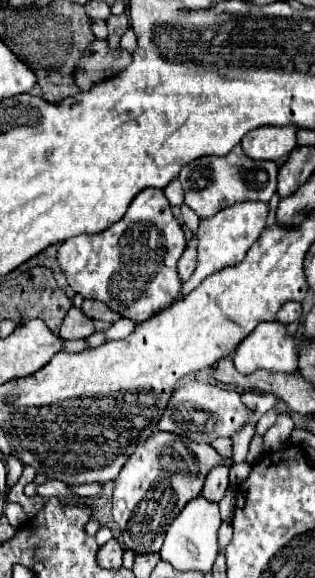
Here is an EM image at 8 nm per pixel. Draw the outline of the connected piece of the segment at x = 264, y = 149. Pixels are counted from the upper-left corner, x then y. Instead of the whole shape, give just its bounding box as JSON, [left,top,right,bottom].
[241,127,297,159]

